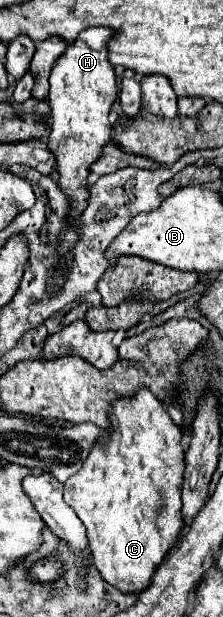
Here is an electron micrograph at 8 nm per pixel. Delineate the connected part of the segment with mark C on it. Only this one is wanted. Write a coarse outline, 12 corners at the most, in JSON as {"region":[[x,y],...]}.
{"region":[[148,387],[64,483],[92,563],[150,585],[184,525],[182,431]]}

